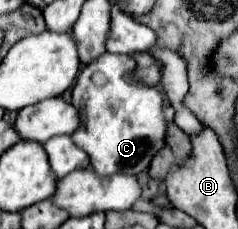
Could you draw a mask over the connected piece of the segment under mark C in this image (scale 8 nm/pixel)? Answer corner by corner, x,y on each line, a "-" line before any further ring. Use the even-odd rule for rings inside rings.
104,52
82,68
72,88
72,106
80,116
80,126
72,132
72,142
88,154
90,166
98,176
136,176
146,172
154,154
164,146
164,92
160,86
126,82
124,74
134,68
136,62
128,54

